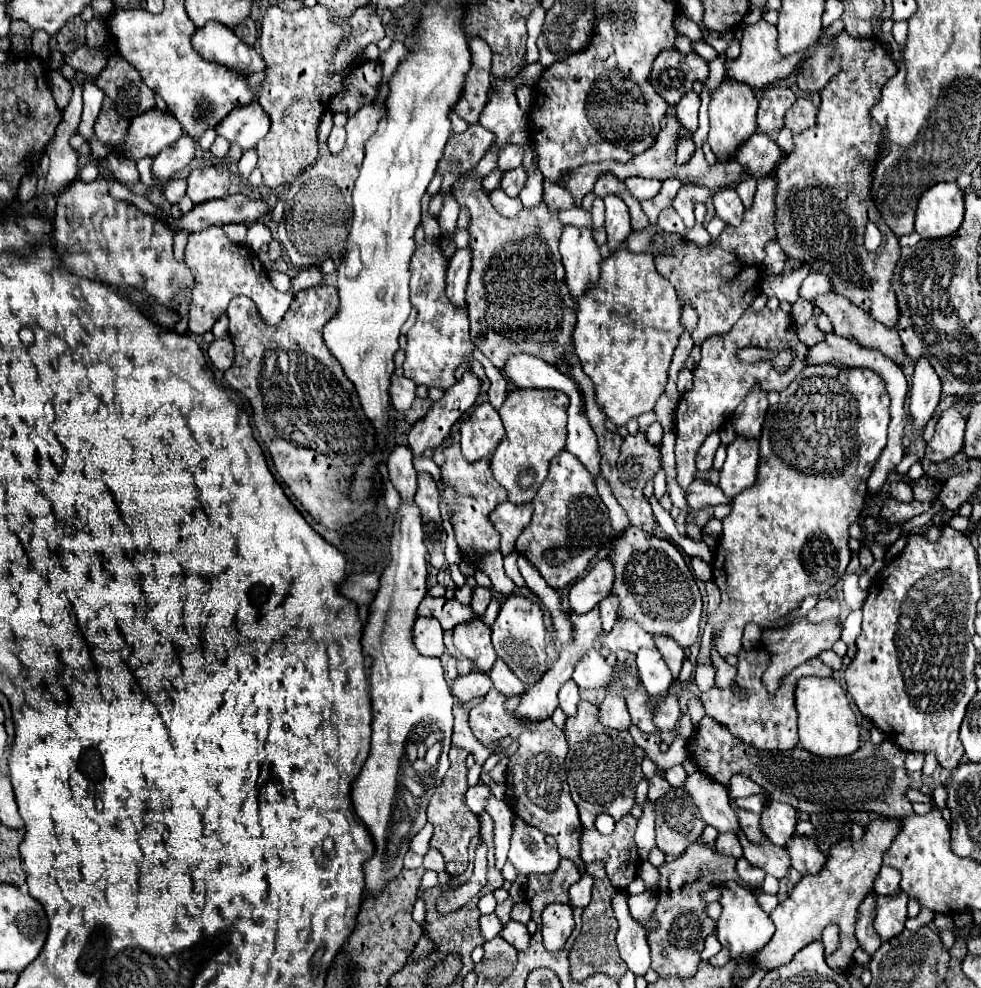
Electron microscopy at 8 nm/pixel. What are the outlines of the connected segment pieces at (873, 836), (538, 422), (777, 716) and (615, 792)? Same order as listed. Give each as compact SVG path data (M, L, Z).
M886 819L886 821L872 821L866 827L866 833L860 841L842 839L830 849L828 863L824 865L824 871L820 875L804 875L794 891L788 895L786 901L782 901L772 913L770 919L776 925L776 933L770 939L770 943L756 953L756 963L762 969L776 969L780 965L786 965L794 953L798 953L808 943L820 939L822 929L830 923L840 925L840 949L834 955L828 955L828 965L832 969L848 969L852 961L852 953L858 949L858 939L854 935L856 925L856 913L862 899L872 891L872 883L882 867L882 853L890 847L894 835L898 833L898 821Z
M516 389L510 391L500 409L506 437L492 455L490 469L494 479L508 491L508 501L516 505L530 503L548 477L550 461L566 447L566 409L568 397L552 389Z
M742 649L738 653L738 675L736 683L740 687L738 693L732 693L730 689L710 689L702 693L702 705L708 717L716 719L724 727L732 731L732 735L744 739L746 743L752 743L758 749L768 749L768 751L784 751L784 749L794 749L798 745L798 733L796 733L796 709L794 709L794 687L796 681L804 675L818 675L818 677L830 677L832 669L824 665L818 657L802 663L798 669L794 669L782 683L776 695L768 695L764 685L760 683L760 677L764 673L764 667L768 667L768 653L762 649L758 651L746 651Z
M580 701L576 717L566 719L566 741L568 741L568 755L566 755L566 769L568 769L568 785L572 799L580 811L580 821L584 829L594 825L598 813L608 813L616 821L622 819L634 807L634 793L636 785L642 779L642 759L646 757L644 749L640 749L628 731L614 731L598 721L598 707Z

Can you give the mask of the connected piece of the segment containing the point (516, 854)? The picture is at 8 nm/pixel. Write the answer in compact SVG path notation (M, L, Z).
M518 815L512 817L512 843L508 859L520 875L554 873L560 863L560 855L546 843L546 835L538 827L524 823Z

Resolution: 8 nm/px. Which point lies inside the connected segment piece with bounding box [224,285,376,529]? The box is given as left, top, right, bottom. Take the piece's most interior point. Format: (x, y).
(308, 414)

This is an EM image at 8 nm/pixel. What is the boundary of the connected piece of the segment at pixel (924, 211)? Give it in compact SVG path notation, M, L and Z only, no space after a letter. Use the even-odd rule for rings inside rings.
M938 183L928 189L916 207L916 233L922 239L938 239L954 233L964 219L964 193L956 183Z

